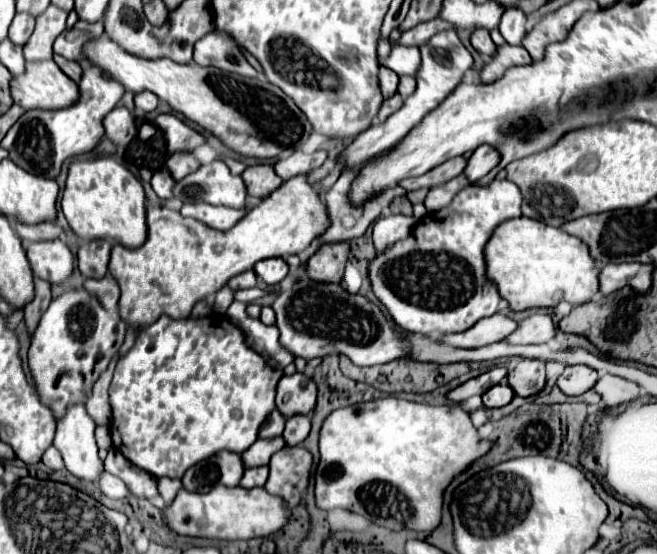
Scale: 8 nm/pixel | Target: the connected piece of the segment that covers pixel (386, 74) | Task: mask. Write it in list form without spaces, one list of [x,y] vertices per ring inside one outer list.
[[[380,66],[380,90],[382,90],[382,96],[384,98],[394,96],[396,88],[398,88],[398,76],[392,70]]]

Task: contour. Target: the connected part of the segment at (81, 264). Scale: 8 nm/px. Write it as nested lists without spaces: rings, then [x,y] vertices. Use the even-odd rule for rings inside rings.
[[[90,240],[84,242],[78,250],[78,268],[84,278],[104,278],[108,272],[112,242],[108,240]]]

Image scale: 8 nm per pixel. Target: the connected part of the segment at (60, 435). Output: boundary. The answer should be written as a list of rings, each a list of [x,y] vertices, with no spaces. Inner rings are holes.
[[[86,396],[68,406],[64,418],[56,424],[54,446],[60,450],[70,474],[82,480],[96,482],[102,470],[98,446],[94,440],[94,420],[86,410]]]

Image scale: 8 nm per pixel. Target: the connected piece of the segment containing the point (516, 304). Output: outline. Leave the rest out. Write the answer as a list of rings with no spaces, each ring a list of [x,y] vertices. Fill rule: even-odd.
[[[512,218],[510,222],[502,222],[488,246],[486,246],[486,262],[488,262],[488,278],[496,282],[500,296],[508,300],[512,310],[526,310],[526,308],[544,308],[544,306],[558,306],[562,300],[578,306],[582,302],[590,302],[600,292],[600,268],[596,260],[590,256],[588,244],[580,242],[580,238],[566,234],[562,228],[548,226],[544,222],[536,222],[530,218]]]

